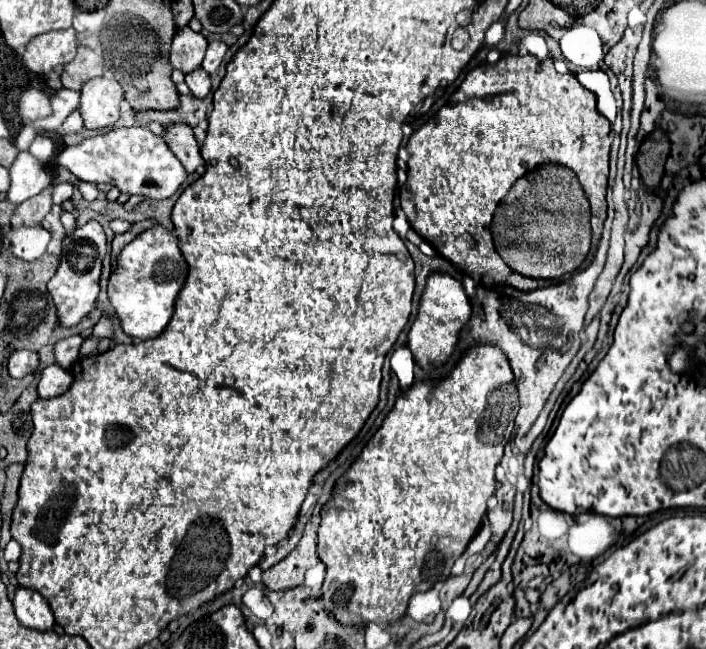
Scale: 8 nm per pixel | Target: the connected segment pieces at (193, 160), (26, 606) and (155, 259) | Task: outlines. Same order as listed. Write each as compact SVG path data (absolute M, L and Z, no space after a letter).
M169 124L169 126L165 126L163 140L173 150L173 154L181 160L181 164L187 168L187 172L195 172L203 164L195 134L193 134L189 124Z
M19 586L15 592L15 598L13 598L13 606L15 606L17 620L25 628L33 628L33 630L43 632L43 630L51 630L55 624L49 602L33 588Z
M153 226L131 240L117 256L117 268L109 278L109 302L121 322L121 330L139 340L157 338L173 314L175 298L187 278L187 264L179 252L177 238L163 226Z

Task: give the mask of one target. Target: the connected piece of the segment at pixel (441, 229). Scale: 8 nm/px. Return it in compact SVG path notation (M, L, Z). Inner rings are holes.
M505 54L495 64L485 62L467 72L463 84L451 96L447 106L443 106L429 122L425 122L425 126L411 134L411 138L407 140L407 150L411 154L407 162L407 182L399 188L401 208L417 234L421 234L423 240L427 240L443 258L457 264L477 284L507 284L521 290L541 288L545 284L551 284L551 280L525 278L511 270L497 254L489 232L493 212L507 194L507 190L513 186L513 182L525 172L545 162L569 166L577 174L591 202L591 250L595 252L607 216L605 192L611 150L609 132L611 124L605 116L599 114L597 96L583 88L575 74L555 72L551 58L537 60L531 54Z

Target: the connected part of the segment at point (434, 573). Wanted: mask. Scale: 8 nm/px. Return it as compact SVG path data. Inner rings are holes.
M479 344L463 352L461 360L455 364L455 368L445 376L443 380L431 382L431 380L421 380L413 382L409 390L401 392L395 400L393 410L387 414L383 420L381 428L373 434L373 438L367 442L359 458L349 466L349 470L337 480L331 500L323 506L321 510L321 526L319 526L319 542L317 542L317 554L321 562L327 566L327 576L323 582L323 600L325 608L333 612L333 616L341 624L367 624L367 622L395 622L399 620L405 610L407 602L415 592L425 592L433 588L437 582L445 582L451 574L453 562L465 552L467 544L475 536L475 532L481 526L481 520L487 510L487 500L495 492L495 466L503 456L505 444L513 436L513 426L515 426L515 416L519 412L519 396L517 396L517 386L515 386L515 376L509 366L509 358L505 352L493 344Z

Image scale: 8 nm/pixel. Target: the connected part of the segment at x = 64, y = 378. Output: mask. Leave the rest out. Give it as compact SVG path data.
M57 364L47 366L41 372L41 378L39 378L39 384L37 384L37 394L39 394L39 398L55 398L69 388L71 380L73 380L71 374L61 370Z

